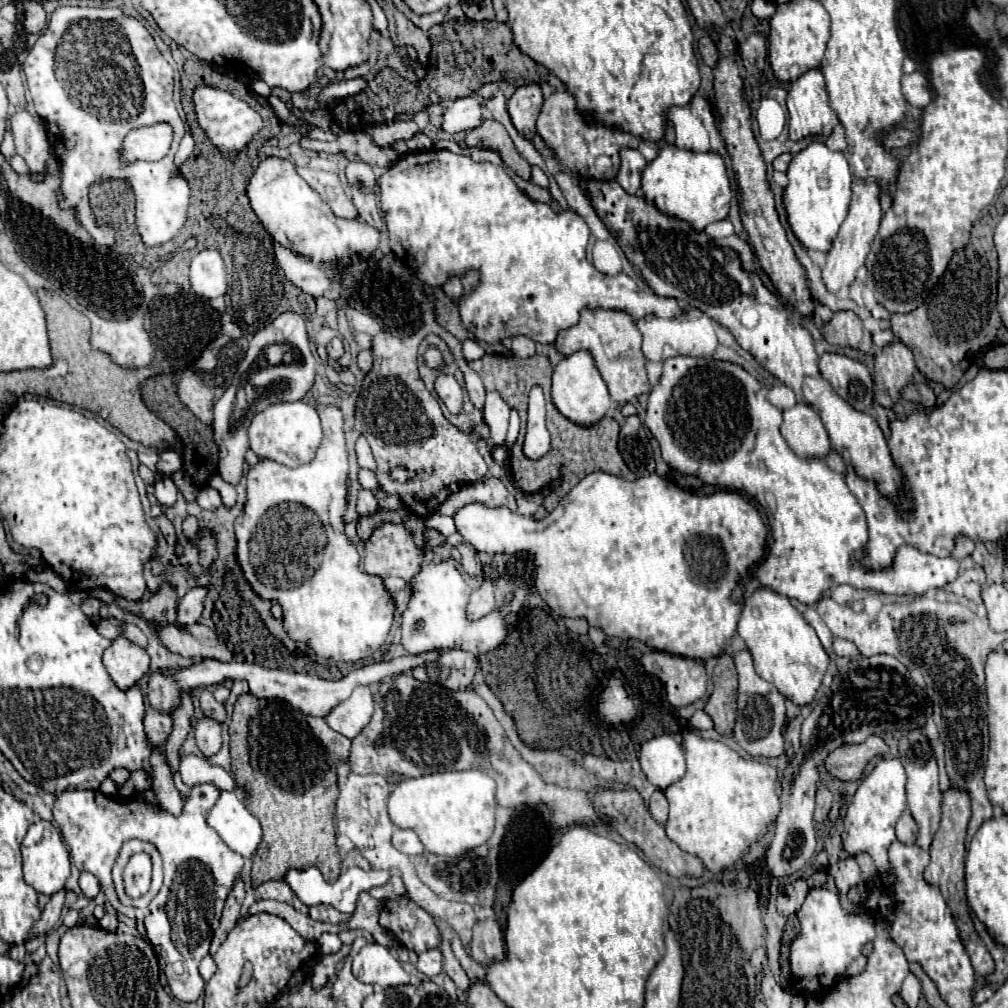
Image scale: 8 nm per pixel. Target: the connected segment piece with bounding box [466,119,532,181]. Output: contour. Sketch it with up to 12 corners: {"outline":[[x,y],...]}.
{"outline":[[484,119],[466,133],[468,147],[490,149],[524,181],[532,165],[520,157],[508,131]]}

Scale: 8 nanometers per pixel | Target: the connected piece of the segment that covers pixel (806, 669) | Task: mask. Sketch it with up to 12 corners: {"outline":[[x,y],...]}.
{"outline":[[786,595],[746,599],[738,635],[756,673],[800,707],[830,659]]}

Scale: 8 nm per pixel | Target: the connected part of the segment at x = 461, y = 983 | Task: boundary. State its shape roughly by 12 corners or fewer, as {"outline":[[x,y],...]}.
{"outline":[[442,939],[444,973],[458,989],[468,991],[474,983],[454,957],[450,943]]}

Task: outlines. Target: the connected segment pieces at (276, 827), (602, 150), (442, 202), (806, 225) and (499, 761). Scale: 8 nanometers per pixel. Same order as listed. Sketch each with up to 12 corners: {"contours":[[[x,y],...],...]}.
{"contours":[[[242,693],[236,783],[262,823],[254,885],[336,881],[336,759],[284,701]],[[568,91],[544,101],[536,127],[560,171],[614,179],[634,135],[576,109]],[[446,149],[378,177],[390,249],[484,343],[680,303],[586,259],[574,211]],[[812,141],[784,207],[806,249],[828,253],[852,199],[840,151]],[[408,673],[374,689],[358,775],[478,769],[502,807],[602,825],[542,781],[474,689]]]}

